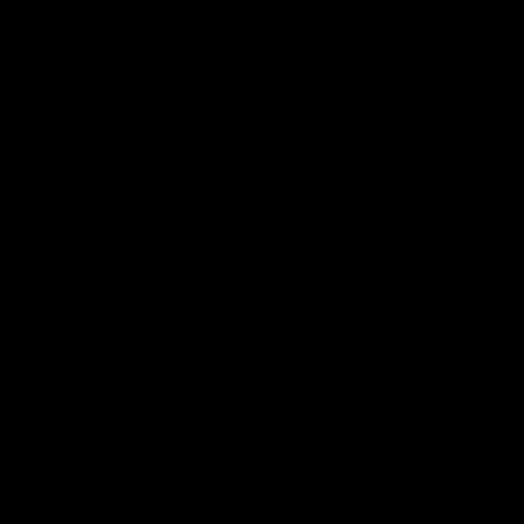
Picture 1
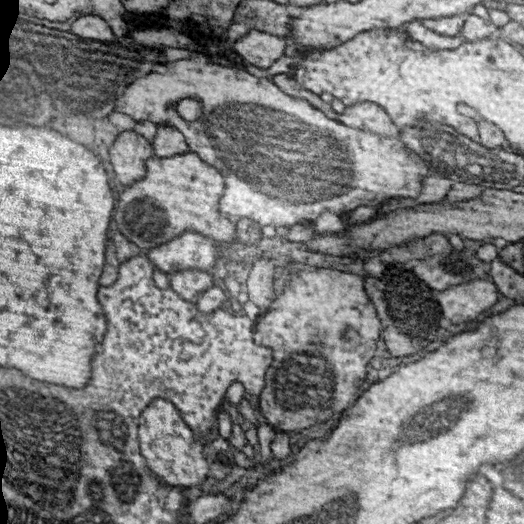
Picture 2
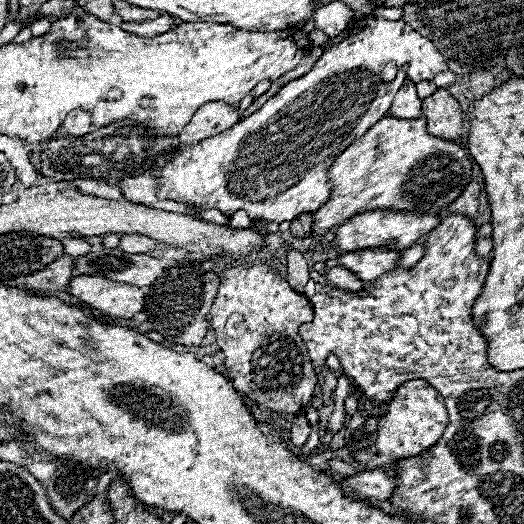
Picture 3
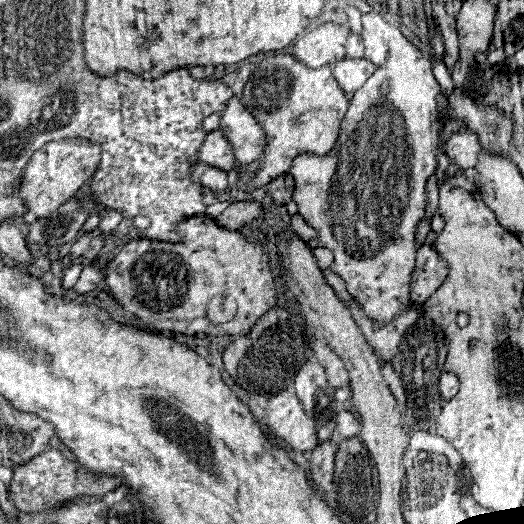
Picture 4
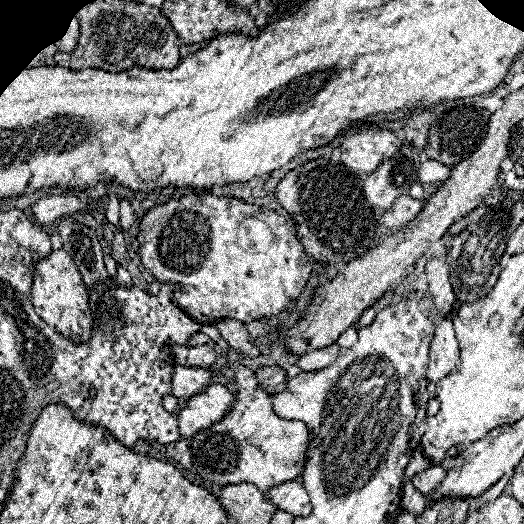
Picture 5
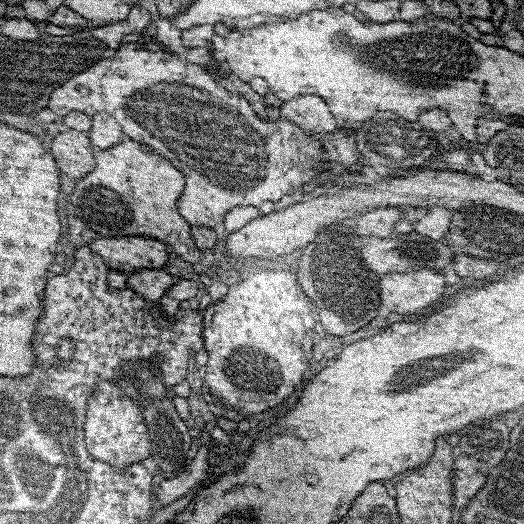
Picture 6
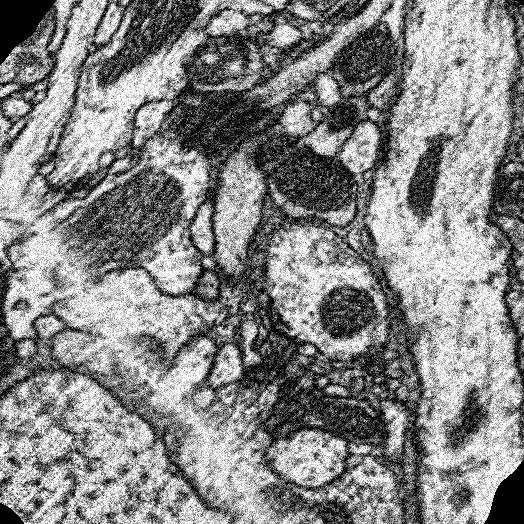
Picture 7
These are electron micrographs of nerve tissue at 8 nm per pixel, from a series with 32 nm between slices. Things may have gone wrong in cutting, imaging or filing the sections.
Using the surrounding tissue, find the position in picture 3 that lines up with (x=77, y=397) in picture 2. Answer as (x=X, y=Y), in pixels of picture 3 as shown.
(x=502, y=380)

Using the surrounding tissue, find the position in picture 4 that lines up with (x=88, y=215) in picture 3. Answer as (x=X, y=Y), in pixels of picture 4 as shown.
(x=371, y=399)

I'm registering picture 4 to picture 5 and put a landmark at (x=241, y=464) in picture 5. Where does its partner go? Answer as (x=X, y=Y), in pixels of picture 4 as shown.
(x=297, y=86)

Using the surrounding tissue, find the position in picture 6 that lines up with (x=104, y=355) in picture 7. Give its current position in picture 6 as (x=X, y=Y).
(x=83, y=169)

